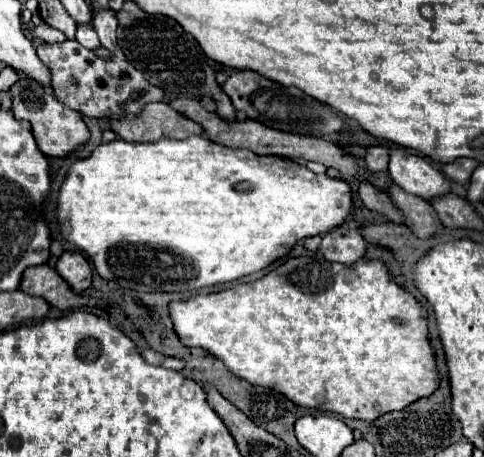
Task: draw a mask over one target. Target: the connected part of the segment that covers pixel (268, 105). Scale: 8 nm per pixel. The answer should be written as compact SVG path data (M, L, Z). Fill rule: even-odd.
M240 70L234 72L226 84L222 86L224 92L230 96L232 104L236 110L246 112L248 118L262 122L268 128L276 128L282 132L292 132L292 134L338 134L344 130L344 120L332 112L332 108L322 106L320 102L316 104L316 100L312 100L310 96L306 96L302 90L298 88L286 88L280 86L252 70Z

